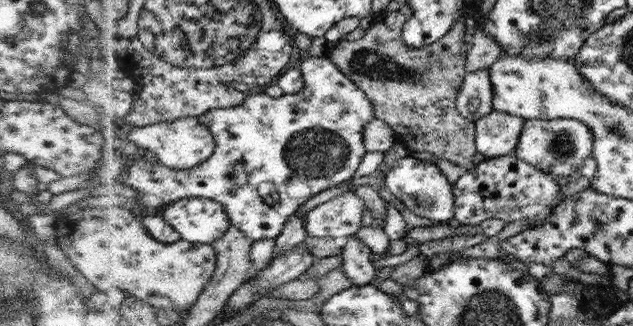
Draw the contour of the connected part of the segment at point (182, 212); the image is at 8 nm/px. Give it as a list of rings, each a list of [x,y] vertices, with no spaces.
[[[185,198],[170,204],[163,216],[192,243],[214,245],[233,227],[227,207],[216,199]]]

